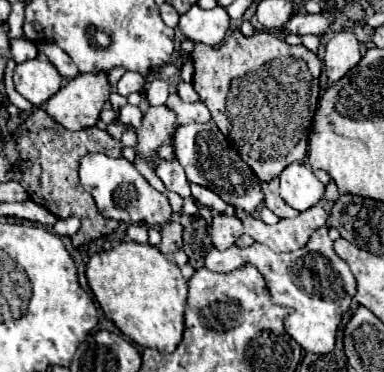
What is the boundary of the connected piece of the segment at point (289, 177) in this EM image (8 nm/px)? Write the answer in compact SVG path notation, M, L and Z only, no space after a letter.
M294 162L280 174L280 196L286 200L286 204L302 212L322 200L324 184L308 166Z

